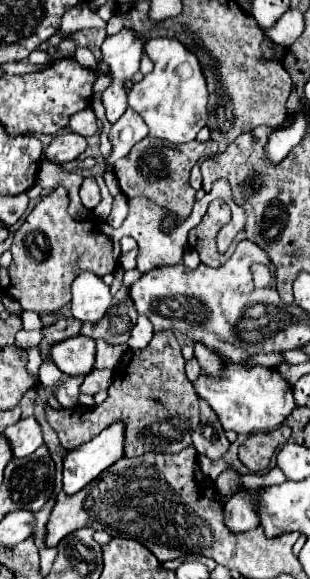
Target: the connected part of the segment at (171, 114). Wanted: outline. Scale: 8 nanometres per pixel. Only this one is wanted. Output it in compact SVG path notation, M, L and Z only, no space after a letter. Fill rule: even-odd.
M153 38L153 40L149 40L145 44L145 54L151 58L155 68L147 76L143 76L141 82L135 82L131 86L131 90L127 92L129 108L133 108L145 120L145 124L149 126L149 134L155 138L163 138L171 144L183 144L183 142L195 140L197 132L207 124L207 118L209 118L209 112L207 112L209 92L207 92L207 82L205 82L205 76L203 76L203 70L201 70L197 56L191 50L187 50L175 38Z

